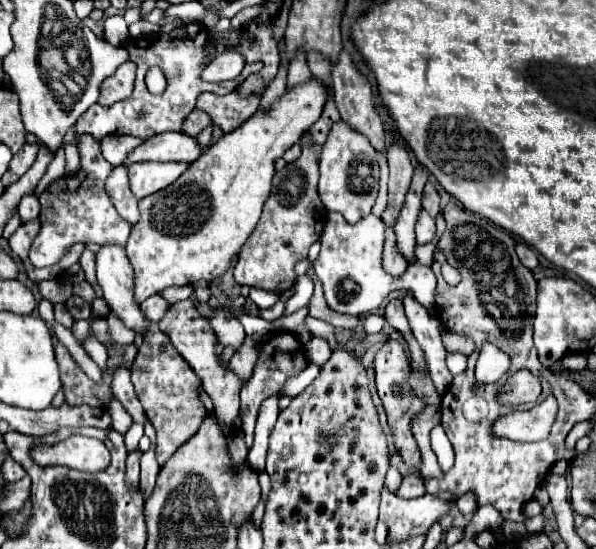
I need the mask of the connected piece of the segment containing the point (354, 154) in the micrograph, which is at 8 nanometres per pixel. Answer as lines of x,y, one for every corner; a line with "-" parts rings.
337,122
323,144
319,170
319,196
329,212
339,212
349,224
357,224
363,216
371,214
379,190
379,166
375,162
375,150
365,136
351,130
345,122

